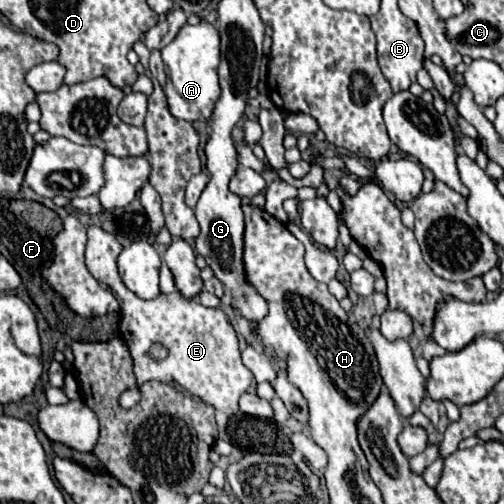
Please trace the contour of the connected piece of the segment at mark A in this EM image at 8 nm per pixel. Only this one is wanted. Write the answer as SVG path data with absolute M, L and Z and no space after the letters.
M200 21L198 25L184 25L174 41L162 49L166 67L166 99L172 115L184 121L206 121L212 115L216 97L220 97L218 63L220 63L220 35L214 25Z

